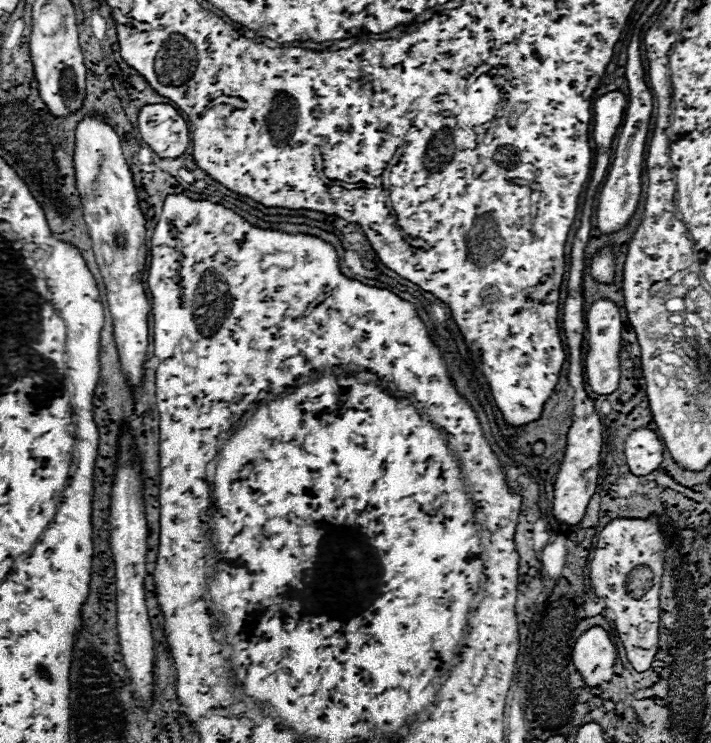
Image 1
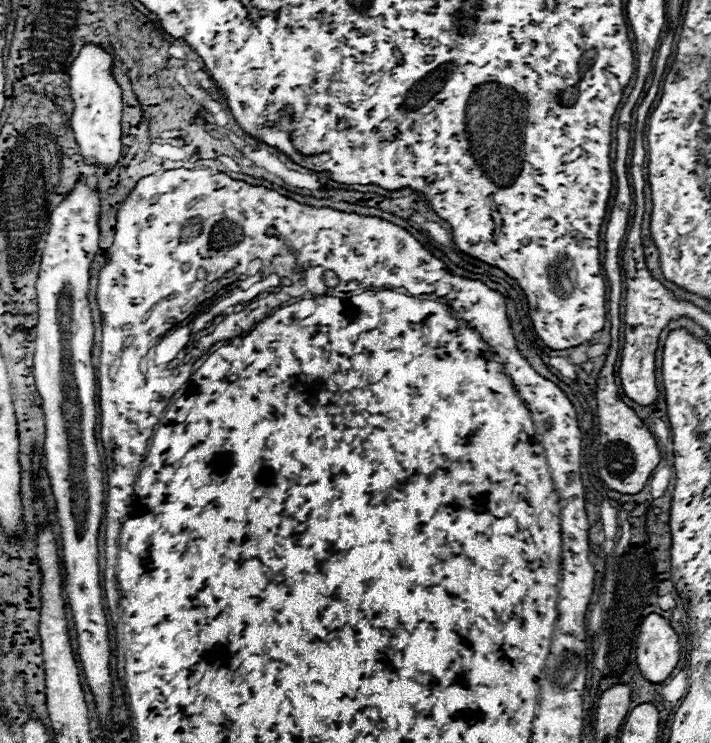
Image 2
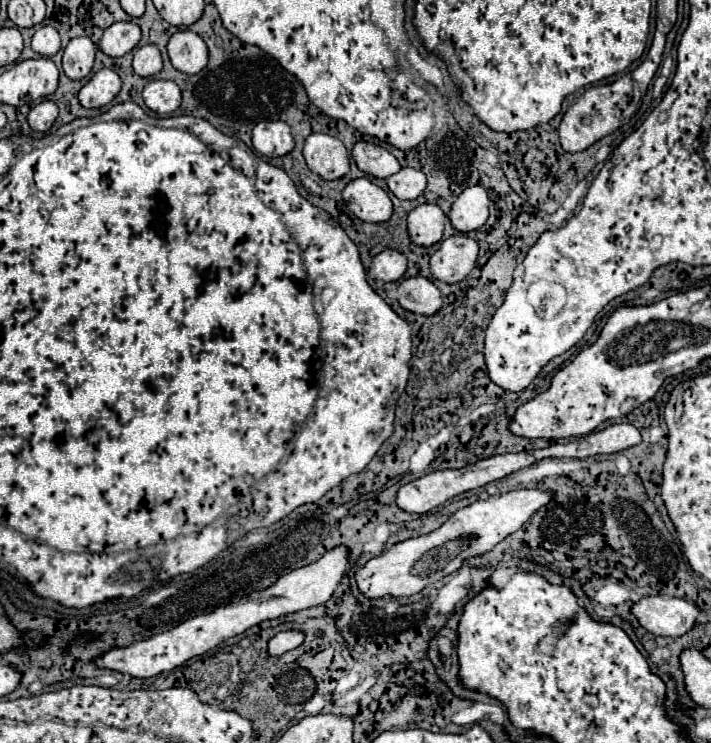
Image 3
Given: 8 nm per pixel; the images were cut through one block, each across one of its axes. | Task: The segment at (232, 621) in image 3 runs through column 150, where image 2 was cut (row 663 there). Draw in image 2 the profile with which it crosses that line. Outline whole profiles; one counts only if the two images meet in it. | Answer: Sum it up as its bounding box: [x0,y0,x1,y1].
[636,614,680,682]

